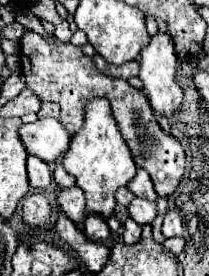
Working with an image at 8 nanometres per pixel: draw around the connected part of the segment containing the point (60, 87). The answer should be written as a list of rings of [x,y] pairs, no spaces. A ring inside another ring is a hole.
[[[25,31],[19,43],[21,43],[21,53],[29,61],[29,67],[27,67],[29,71],[23,73],[27,87],[41,101],[45,101],[45,103],[53,101],[61,107],[59,121],[63,123],[63,127],[69,133],[75,133],[81,129],[85,103],[93,97],[105,97],[111,103],[113,117],[133,153],[135,165],[145,169],[151,175],[151,181],[153,181],[159,197],[169,197],[175,193],[175,189],[183,177],[183,171],[185,171],[183,147],[173,135],[165,133],[159,127],[151,105],[147,103],[145,95],[139,89],[131,87],[123,79],[113,79],[113,77],[99,73],[97,67],[93,65],[91,57],[83,55],[81,49],[71,43],[61,43],[61,41],[47,43],[41,35],[37,35],[33,31]]]

